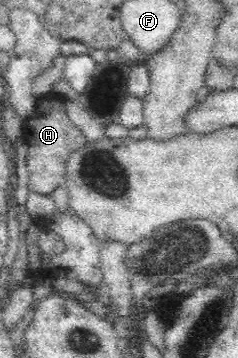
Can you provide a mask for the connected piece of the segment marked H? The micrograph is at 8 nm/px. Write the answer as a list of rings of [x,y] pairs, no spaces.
[[[58,100],[38,102],[30,120],[23,124],[22,136],[28,144],[26,168],[29,178],[29,190],[42,195],[50,195],[58,186],[65,184],[65,172],[69,154],[87,144],[87,137],[67,116]]]

